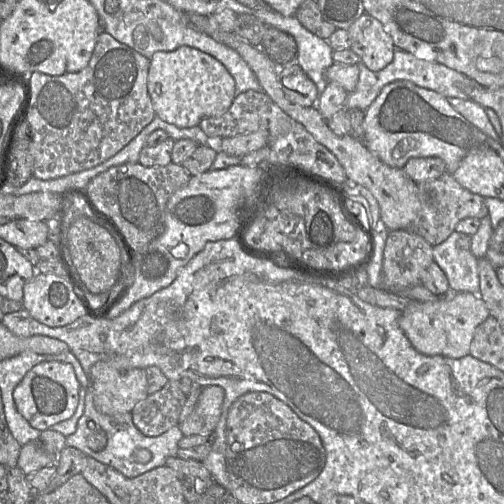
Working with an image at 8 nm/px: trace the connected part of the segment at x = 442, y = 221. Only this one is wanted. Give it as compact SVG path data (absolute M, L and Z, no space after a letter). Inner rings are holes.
M448 172L444 173L437 179L426 180L417 183L418 198L421 204L421 209L417 218L412 222L410 228L400 229L412 231L423 237L432 247L445 241L454 231L456 225L465 218L482 219L488 215L488 208L485 202L485 197L475 194L461 186L452 175Z

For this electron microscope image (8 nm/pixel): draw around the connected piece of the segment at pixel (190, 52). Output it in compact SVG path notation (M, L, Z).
M189 46L157 51L150 59L147 90L155 114L179 128L198 126L206 118L225 114L235 98L235 81L213 56Z

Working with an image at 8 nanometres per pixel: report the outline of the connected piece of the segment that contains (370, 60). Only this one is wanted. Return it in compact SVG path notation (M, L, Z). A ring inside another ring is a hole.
M364 13L347 29L350 49L369 70L382 70L393 59L394 44L383 25Z

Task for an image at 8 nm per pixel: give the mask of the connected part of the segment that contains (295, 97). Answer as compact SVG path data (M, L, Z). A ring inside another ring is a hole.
M296 62L279 67L279 80L290 101L302 107L317 107L317 87L301 67Z

